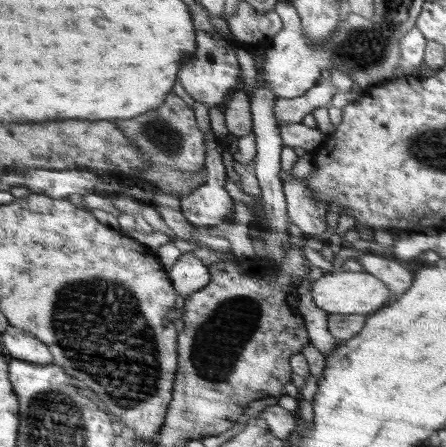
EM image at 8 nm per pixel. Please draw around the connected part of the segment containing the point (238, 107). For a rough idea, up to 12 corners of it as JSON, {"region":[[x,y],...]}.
{"region":[[236,91],[222,108],[226,127],[238,138],[253,132],[248,91]]}

